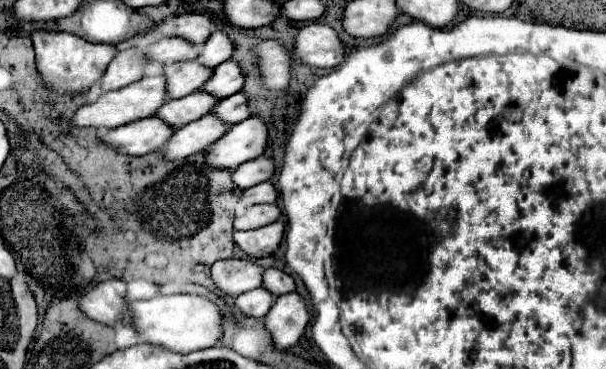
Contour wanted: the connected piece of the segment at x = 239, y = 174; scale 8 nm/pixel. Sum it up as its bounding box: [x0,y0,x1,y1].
[233,157,275,189]

